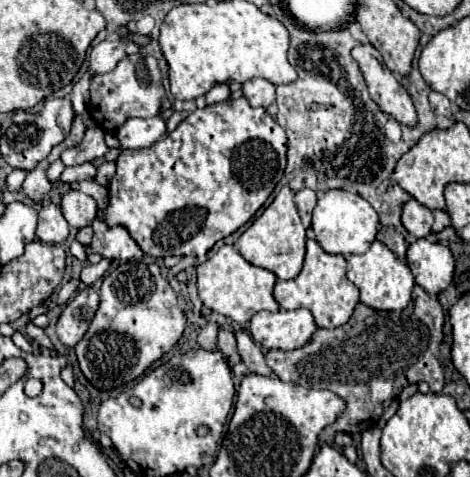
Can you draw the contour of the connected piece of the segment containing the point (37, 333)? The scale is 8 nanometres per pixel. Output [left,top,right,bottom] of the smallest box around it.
[25,323,54,349]

